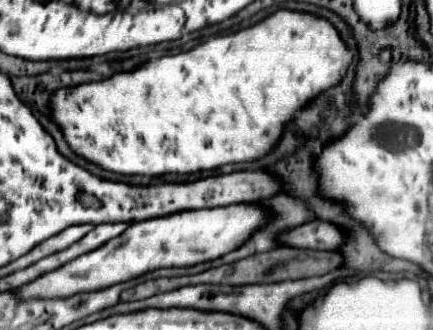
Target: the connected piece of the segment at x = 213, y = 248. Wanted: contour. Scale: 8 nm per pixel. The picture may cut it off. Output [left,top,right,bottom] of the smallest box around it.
[17,203,269,299]

